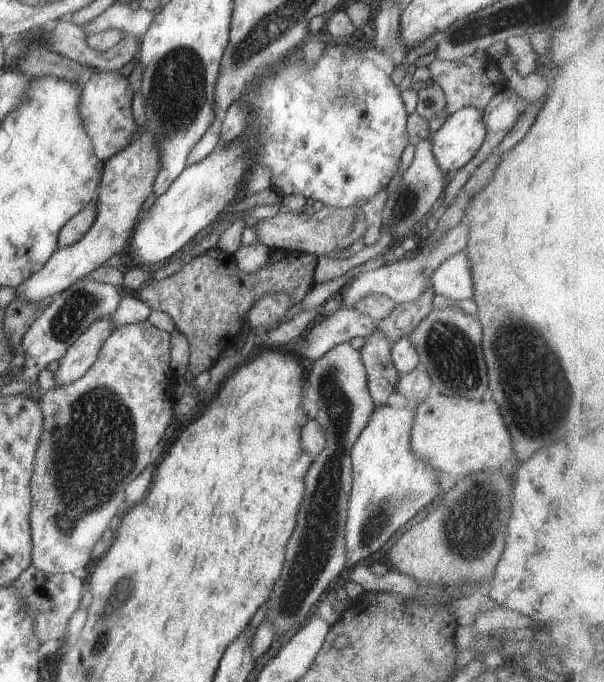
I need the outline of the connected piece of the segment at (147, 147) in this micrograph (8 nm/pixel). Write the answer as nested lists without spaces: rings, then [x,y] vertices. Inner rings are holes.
[[[145,131],[140,138],[130,143],[124,150],[121,150],[105,161],[102,178],[100,178],[95,198],[97,212],[94,224],[92,224],[88,232],[85,232],[82,240],[79,240],[76,244],[70,245],[68,248],[57,248],[54,254],[46,261],[42,270],[31,274],[28,280],[23,280],[16,287],[15,298],[20,298],[24,302],[39,303],[44,298],[48,298],[48,296],[54,296],[58,292],[63,293],[74,282],[91,276],[91,273],[95,270],[99,271],[101,266],[106,264],[106,260],[110,260],[112,256],[121,256],[127,250],[128,244],[130,244],[130,237],[132,232],[134,232],[134,228],[136,228],[136,224],[138,224],[138,218],[142,216],[142,204],[153,192],[158,170],[160,170],[160,150],[156,146],[154,136],[148,131]]]

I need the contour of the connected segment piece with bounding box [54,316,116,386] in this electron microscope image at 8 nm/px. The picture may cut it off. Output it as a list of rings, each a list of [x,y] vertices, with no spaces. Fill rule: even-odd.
[[[102,316],[91,324],[70,346],[66,356],[59,360],[58,370],[54,372],[56,386],[68,385],[82,378],[96,362],[102,345],[114,332],[114,328],[116,324],[112,322],[112,316]]]

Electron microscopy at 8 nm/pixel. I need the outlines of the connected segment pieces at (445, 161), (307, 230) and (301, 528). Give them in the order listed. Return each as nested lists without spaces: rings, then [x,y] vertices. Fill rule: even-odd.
[[[474,107],[456,110],[431,136],[438,168],[451,177],[470,162],[484,142],[483,112]]]
[[[324,205],[322,210],[314,211],[313,214],[306,212],[277,213],[269,219],[260,219],[254,226],[256,236],[260,243],[265,244],[270,252],[286,250],[286,252],[300,252],[316,256],[327,256],[325,254],[337,254],[360,238],[364,238],[368,230],[368,222],[364,218],[361,208],[350,207],[345,209],[332,208]]]
[[[342,343],[329,350],[308,370],[308,386],[319,388],[318,414],[315,418],[326,434],[326,444],[320,454],[312,459],[306,472],[306,492],[298,510],[296,530],[286,545],[286,562],[280,578],[268,600],[265,619],[276,629],[275,637],[294,628],[304,626],[320,596],[326,593],[330,582],[340,575],[346,566],[346,519],[348,499],[352,486],[351,450],[355,440],[366,428],[375,410],[374,400],[368,388],[366,366],[361,354],[350,343]]]

